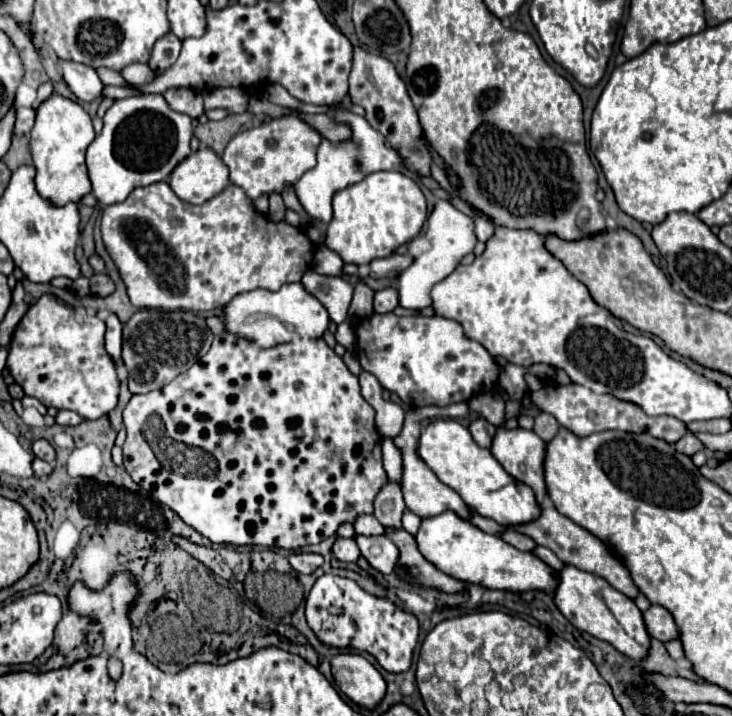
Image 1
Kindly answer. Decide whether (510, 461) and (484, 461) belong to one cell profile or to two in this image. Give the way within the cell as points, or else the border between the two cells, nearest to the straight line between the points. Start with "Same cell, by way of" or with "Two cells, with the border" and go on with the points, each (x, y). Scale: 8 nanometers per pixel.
Two cells, with the border (490, 449), (494, 458), (500, 463), (500, 466), (512, 478), (515, 478), (519, 483), (525, 484), (534, 491), (536, 502), (540, 506)

